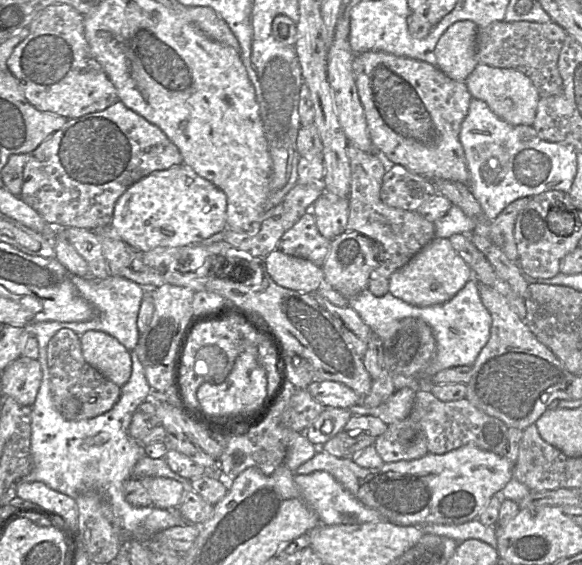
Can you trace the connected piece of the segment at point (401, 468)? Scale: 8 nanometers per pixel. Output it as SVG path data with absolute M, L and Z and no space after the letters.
M466 445L445 454L427 453L425 456L410 460L383 463L378 468L363 468L353 459L335 457L320 449L297 470L298 475L307 475L316 471L331 474L347 491L365 506L378 511L384 521L400 526L421 526L425 524L462 524L478 518L488 501L502 491L513 478L514 463L504 456L482 450L474 445Z

